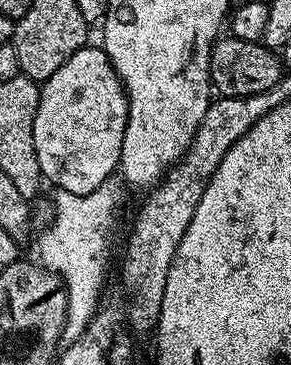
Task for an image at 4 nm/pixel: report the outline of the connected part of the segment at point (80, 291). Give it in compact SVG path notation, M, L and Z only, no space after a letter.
M119 177L107 178L94 192L74 196L74 192L57 189L52 198L52 223L40 242L39 261L64 280L64 295L68 298L63 341L74 343L92 323L92 317L101 309L104 277L108 274L108 249L112 246L112 229L116 213L124 202L126 186Z

